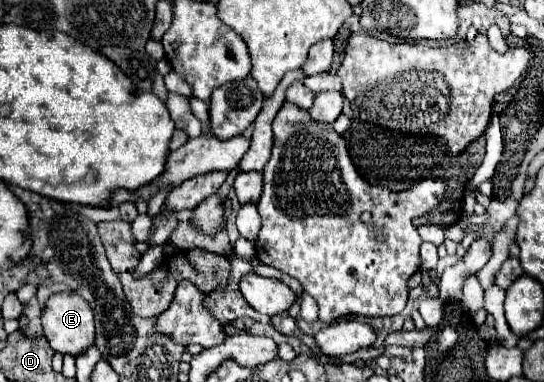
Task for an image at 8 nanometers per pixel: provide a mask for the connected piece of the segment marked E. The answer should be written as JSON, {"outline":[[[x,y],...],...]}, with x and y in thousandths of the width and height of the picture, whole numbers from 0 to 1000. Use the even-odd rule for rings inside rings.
{"outline":[[[116,762],[101,767],[83,788],[79,819],[75,819],[75,851],[83,866],[83,882],[90,903],[108,919],[108,924],[127,924],[127,929],[145,929],[156,919],[164,903],[171,903],[175,887],[175,840],[171,840],[171,809],[149,772],[138,762]]]}

